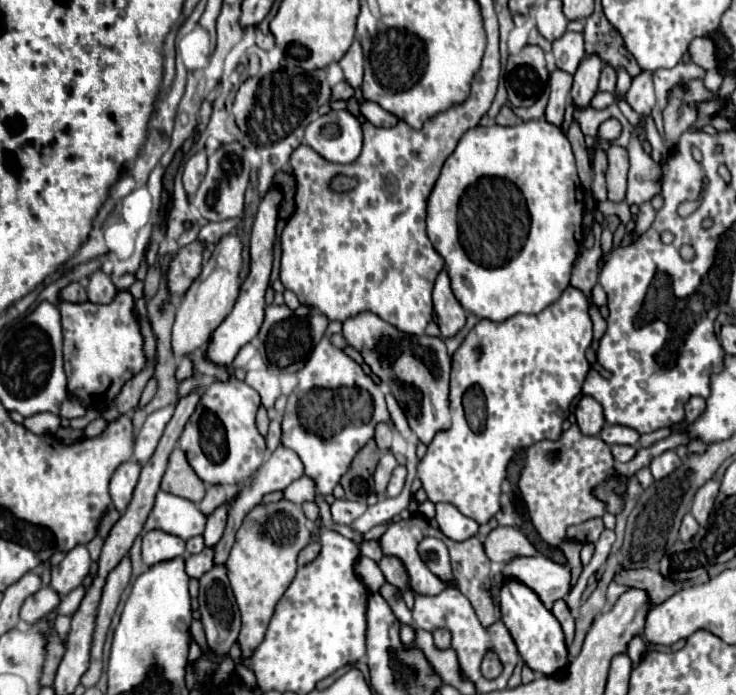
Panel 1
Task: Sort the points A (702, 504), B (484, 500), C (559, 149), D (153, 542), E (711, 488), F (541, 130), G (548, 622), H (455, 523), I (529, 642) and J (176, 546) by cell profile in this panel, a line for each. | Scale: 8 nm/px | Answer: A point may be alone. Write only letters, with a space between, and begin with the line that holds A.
A E
B
C F
D J
G I
H

